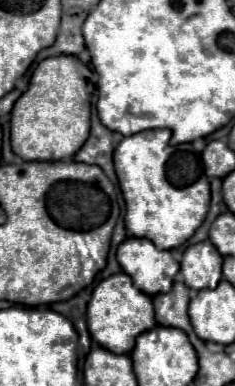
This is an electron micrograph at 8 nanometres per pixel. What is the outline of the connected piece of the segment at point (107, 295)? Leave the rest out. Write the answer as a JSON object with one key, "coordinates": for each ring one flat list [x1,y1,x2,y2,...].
{"coordinates":[[119,271,95,287,93,297,87,305,87,327,91,337,111,353,131,353,137,335,155,327,151,297,135,289,131,277]]}

